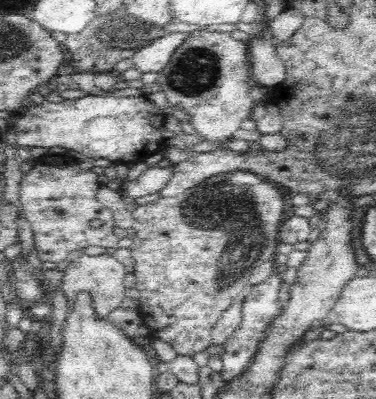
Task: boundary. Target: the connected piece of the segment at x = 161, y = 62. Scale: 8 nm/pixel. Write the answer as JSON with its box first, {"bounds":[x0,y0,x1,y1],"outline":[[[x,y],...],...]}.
{"bounds":[132,32,190,74],"outline":[[[167,32],[163,38],[152,42],[132,58],[134,66],[143,74],[149,72],[160,73],[166,66],[170,65],[179,49],[190,40],[190,33]]]}

